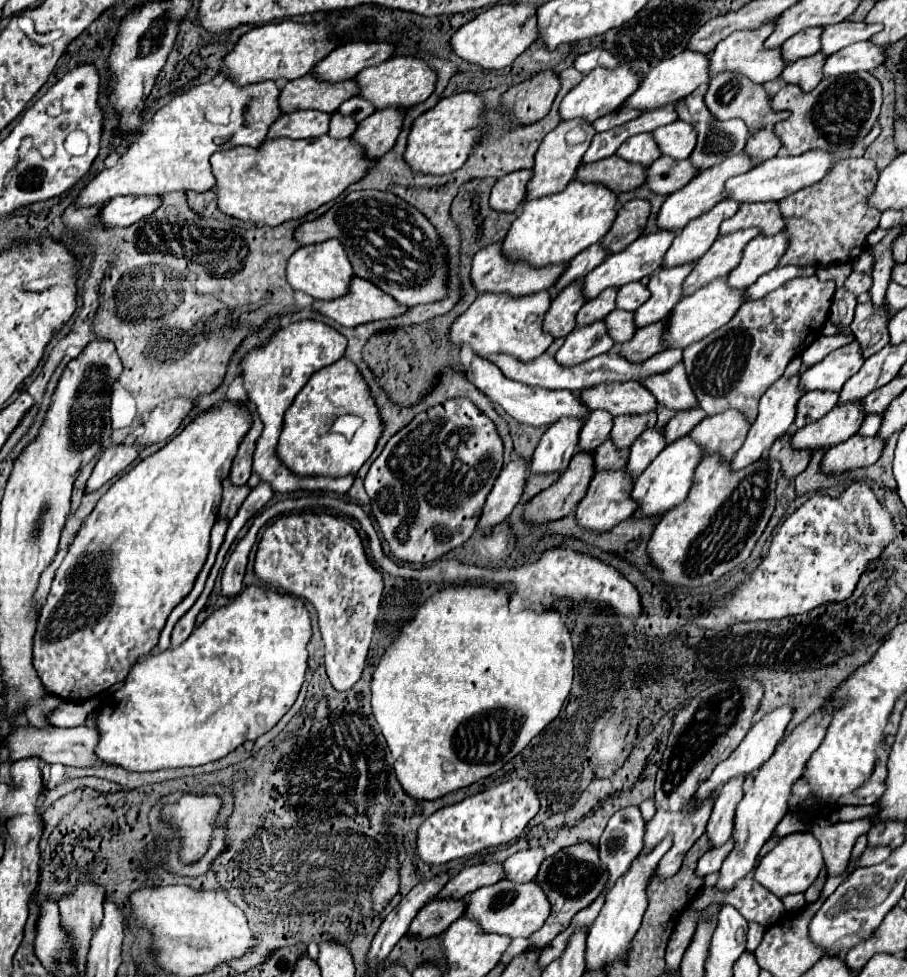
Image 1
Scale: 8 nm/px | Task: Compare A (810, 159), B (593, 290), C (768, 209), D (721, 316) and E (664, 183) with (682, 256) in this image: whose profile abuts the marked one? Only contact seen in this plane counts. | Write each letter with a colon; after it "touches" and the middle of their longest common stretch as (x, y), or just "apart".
A: touches (734, 199)
B: touches (668, 249)
C: touches (727, 218)
D: apart
E: apart

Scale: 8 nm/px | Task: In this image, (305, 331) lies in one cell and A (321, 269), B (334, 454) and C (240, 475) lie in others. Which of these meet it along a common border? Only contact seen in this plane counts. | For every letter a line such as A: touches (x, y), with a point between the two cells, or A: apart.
A: apart
B: touches (282, 427)
C: touches (258, 437)

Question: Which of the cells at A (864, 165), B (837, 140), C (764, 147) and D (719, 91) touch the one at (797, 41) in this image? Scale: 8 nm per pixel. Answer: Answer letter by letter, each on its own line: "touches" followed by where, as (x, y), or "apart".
A: apart
B: apart
C: apart
D: apart

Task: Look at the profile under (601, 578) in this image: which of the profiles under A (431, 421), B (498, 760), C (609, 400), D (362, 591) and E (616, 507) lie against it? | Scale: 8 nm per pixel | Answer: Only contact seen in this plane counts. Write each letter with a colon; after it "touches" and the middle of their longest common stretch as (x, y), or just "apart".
A: touches (410, 564)
B: touches (473, 582)
C: apart
D: touches (312, 509)
E: apart

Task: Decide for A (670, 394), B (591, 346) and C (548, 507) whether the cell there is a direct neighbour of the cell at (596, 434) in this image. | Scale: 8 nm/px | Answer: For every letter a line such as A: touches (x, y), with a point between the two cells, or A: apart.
A: apart
B: apart
C: touches (586, 451)

